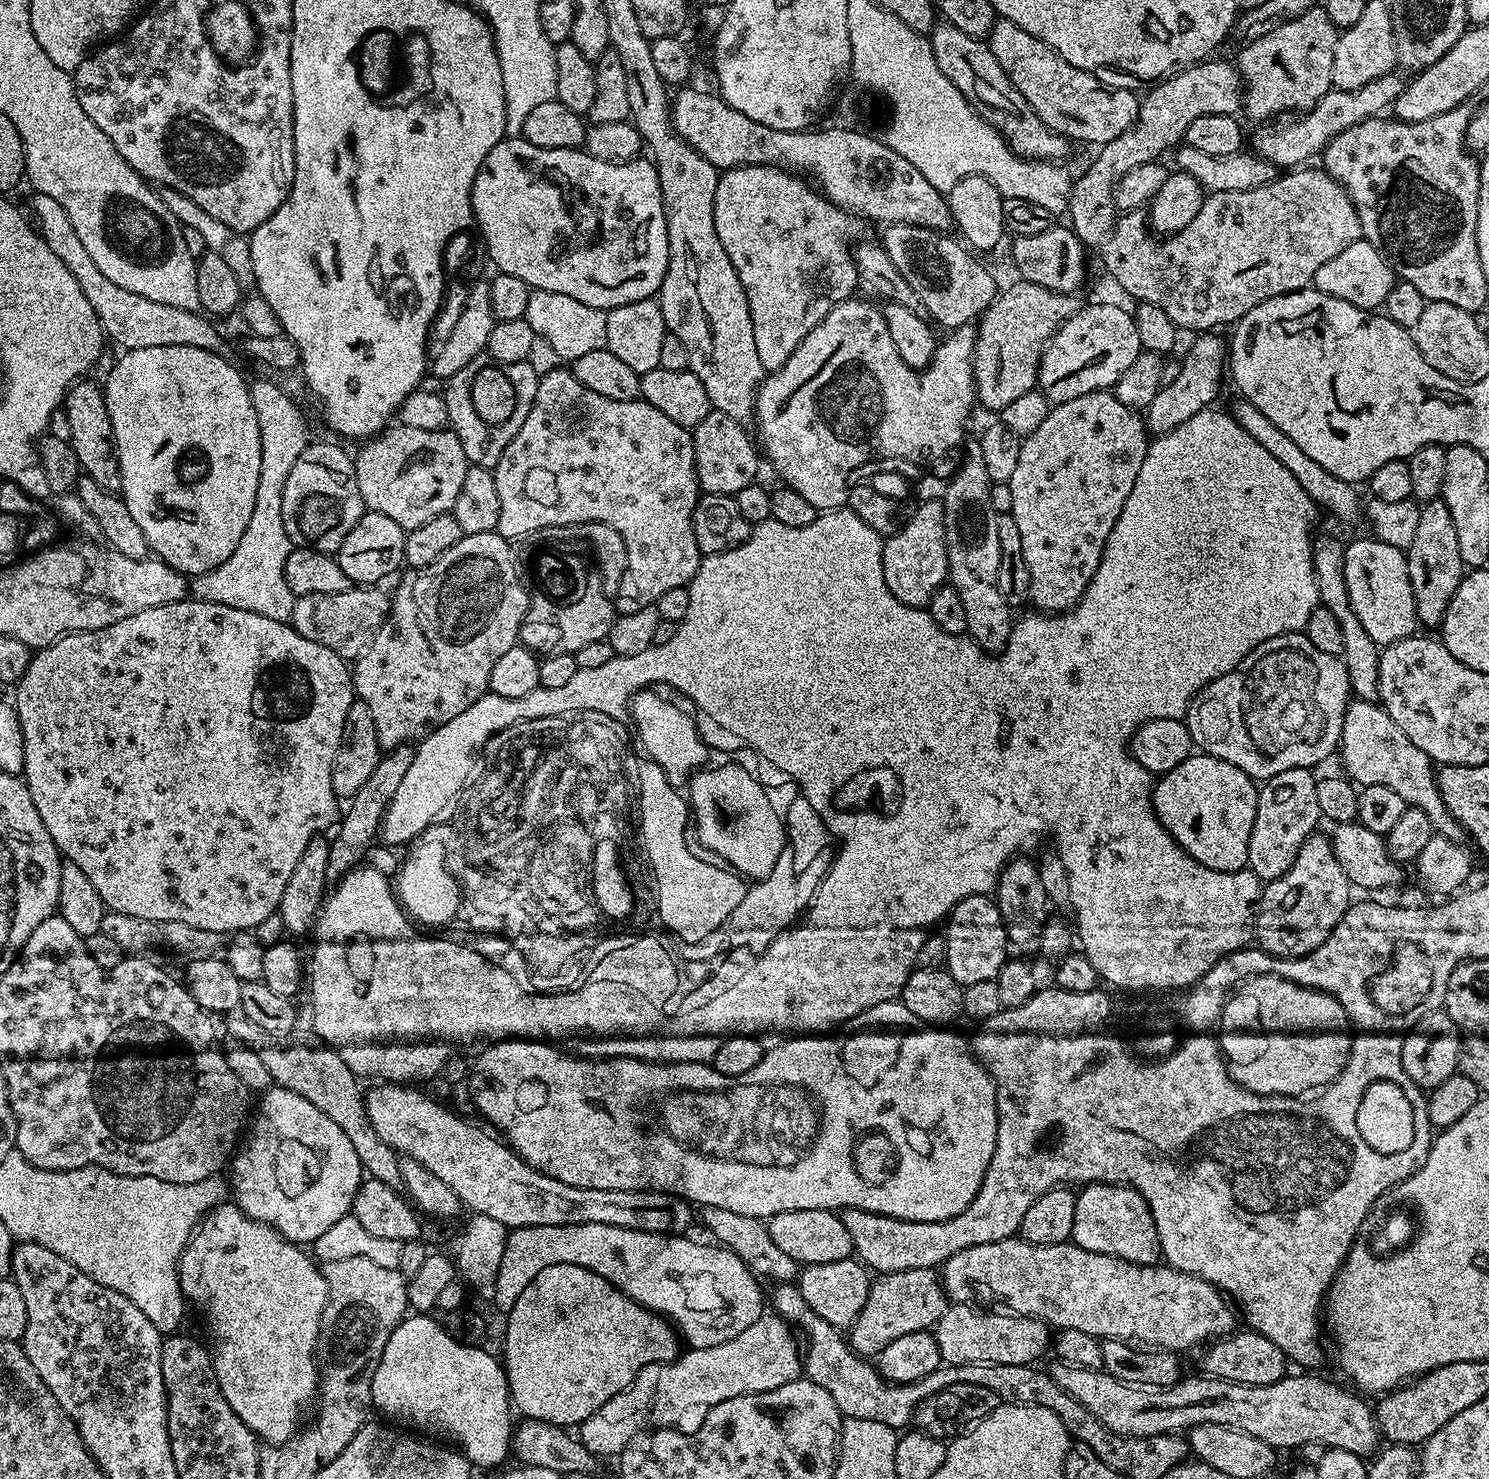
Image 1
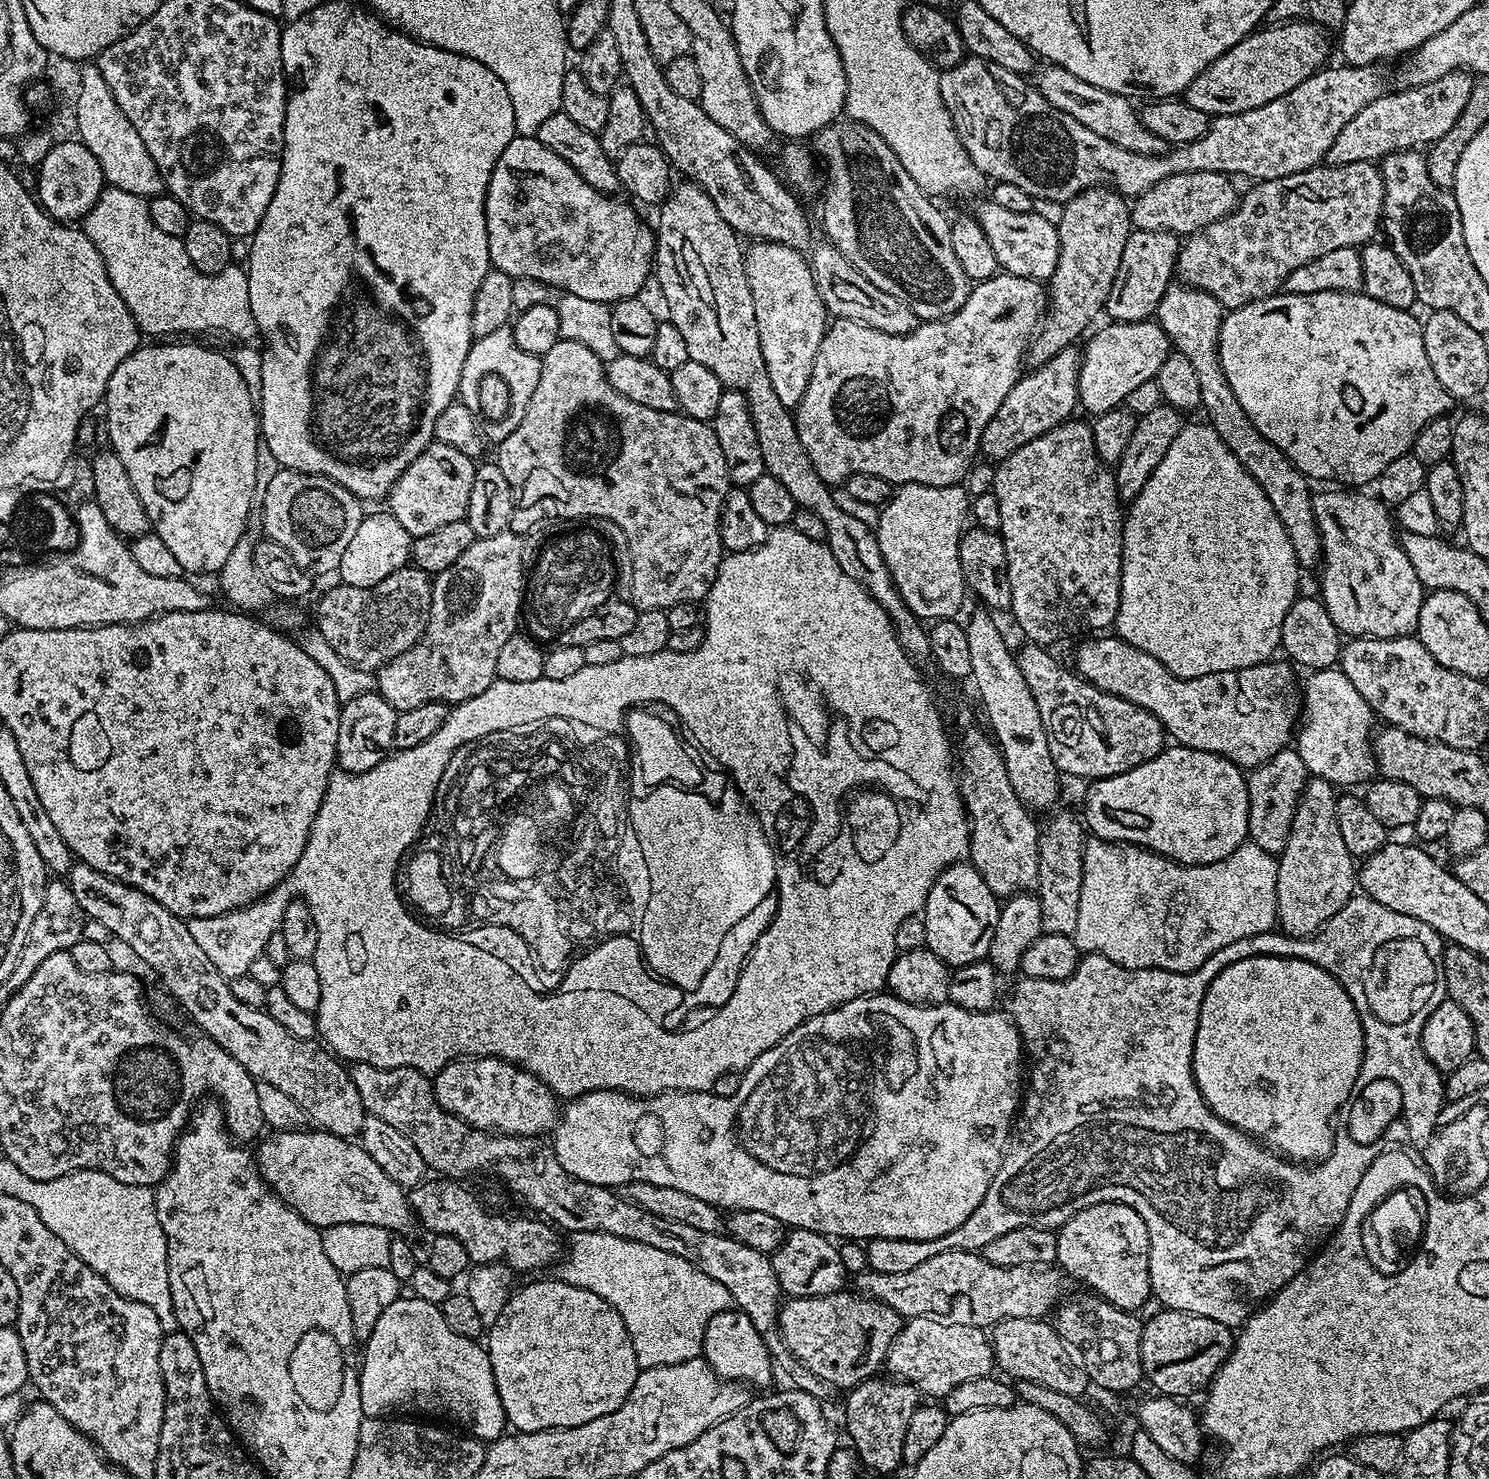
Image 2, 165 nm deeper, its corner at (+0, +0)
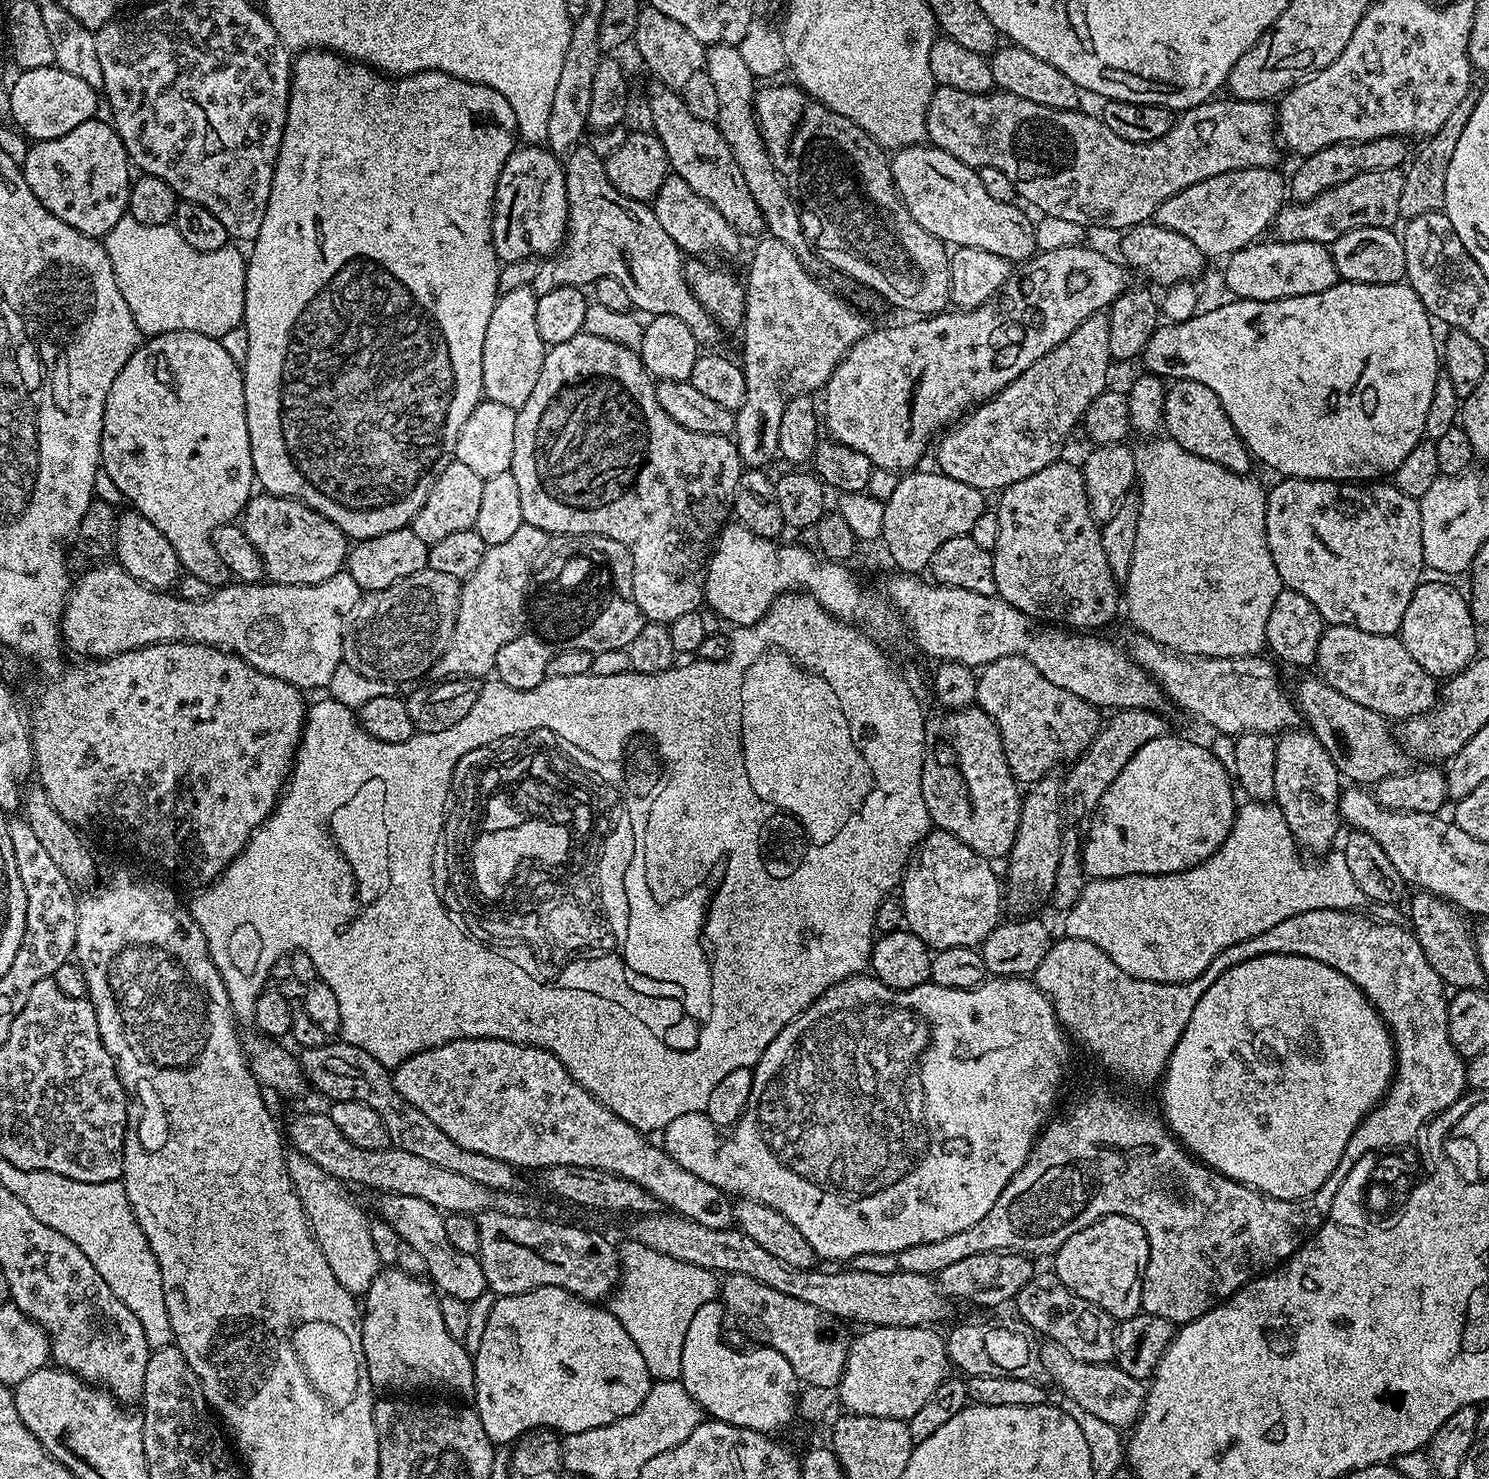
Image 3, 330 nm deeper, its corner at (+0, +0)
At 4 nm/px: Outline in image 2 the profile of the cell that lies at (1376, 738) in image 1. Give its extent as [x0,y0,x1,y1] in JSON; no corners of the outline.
[1294,667,1378,786]

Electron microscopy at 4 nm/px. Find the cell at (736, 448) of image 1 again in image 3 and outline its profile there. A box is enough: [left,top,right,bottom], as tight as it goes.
[734,235,870,469]

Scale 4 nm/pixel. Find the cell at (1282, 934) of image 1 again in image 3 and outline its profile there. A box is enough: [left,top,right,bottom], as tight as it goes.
[1274,731,1342,854]

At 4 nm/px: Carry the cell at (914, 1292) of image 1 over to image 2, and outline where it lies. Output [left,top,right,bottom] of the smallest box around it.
[780,1290,902,1390]

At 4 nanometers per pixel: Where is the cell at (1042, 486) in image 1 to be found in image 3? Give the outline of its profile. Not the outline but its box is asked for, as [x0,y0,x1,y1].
[991,459,1122,630]

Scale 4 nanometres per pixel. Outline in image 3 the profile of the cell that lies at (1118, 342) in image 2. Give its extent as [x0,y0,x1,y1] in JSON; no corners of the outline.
[1142,282,1438,482]

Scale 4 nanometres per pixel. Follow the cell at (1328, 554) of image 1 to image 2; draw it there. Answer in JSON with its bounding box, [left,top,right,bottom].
[1154,282,1324,569]

